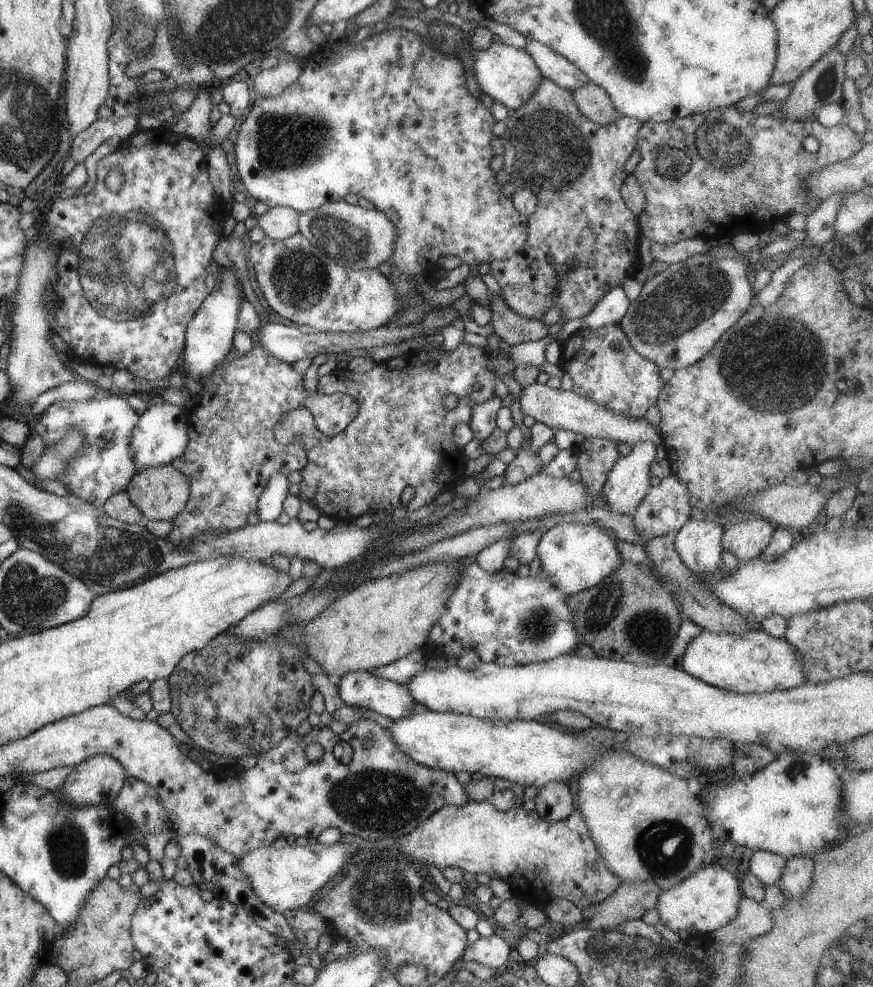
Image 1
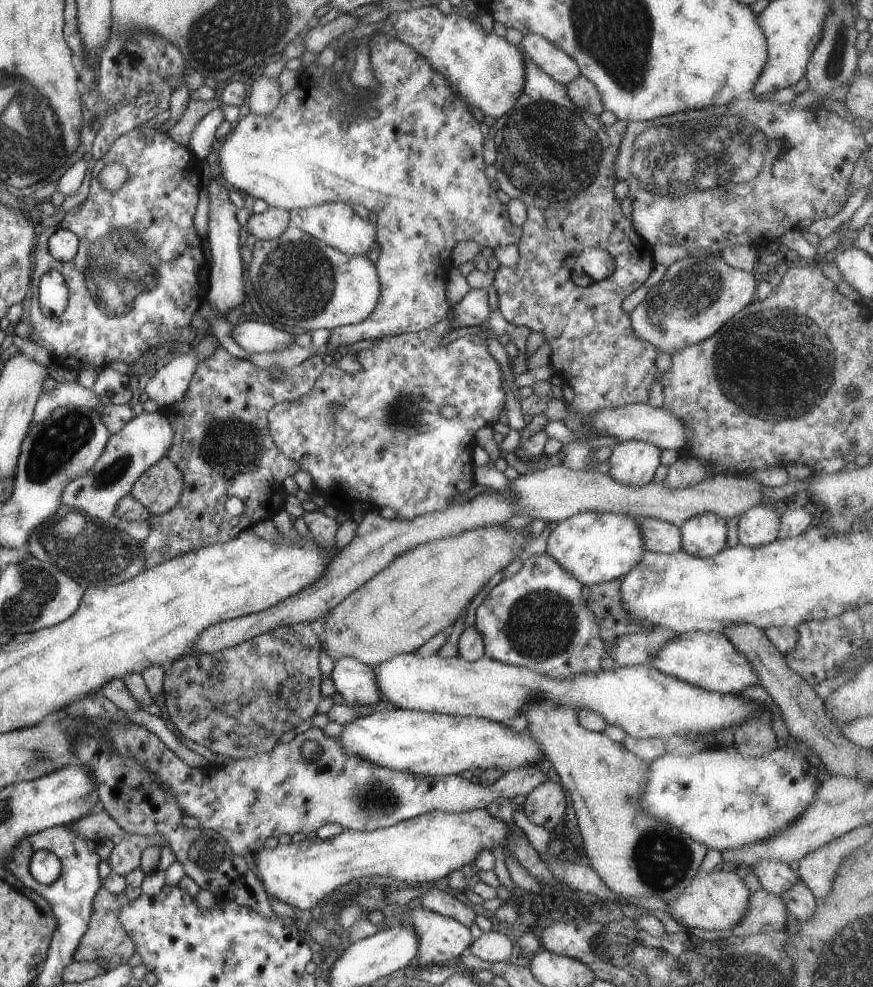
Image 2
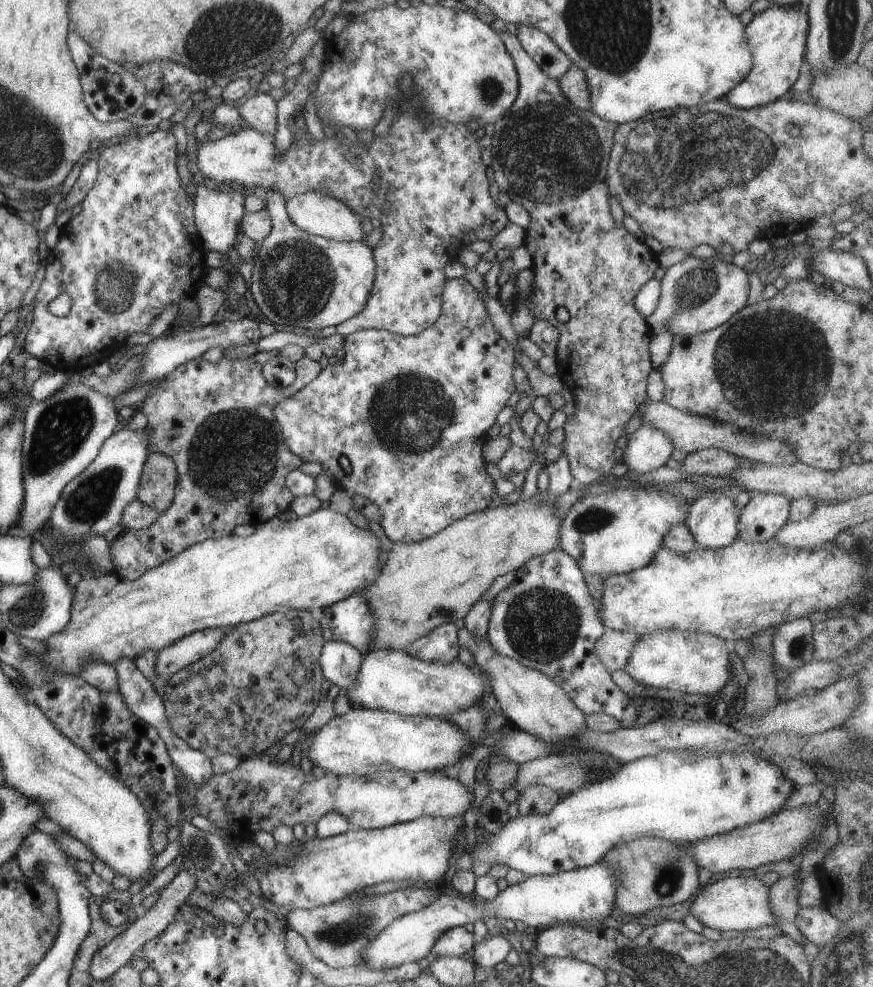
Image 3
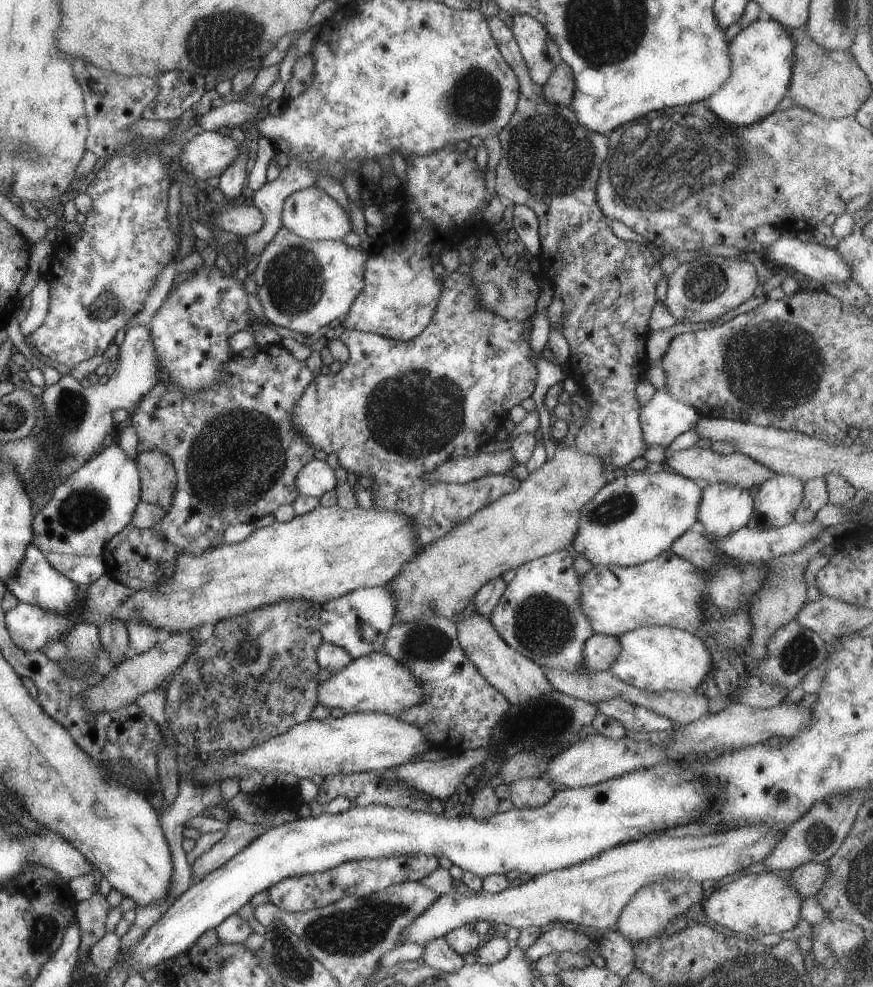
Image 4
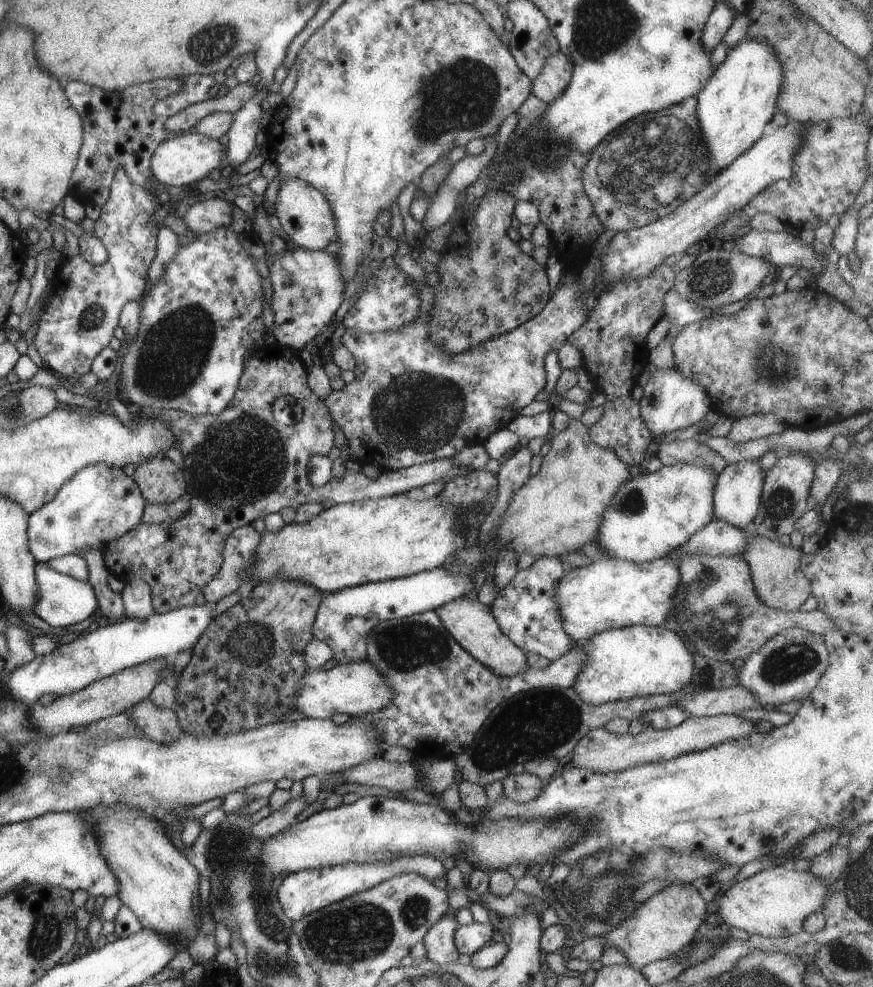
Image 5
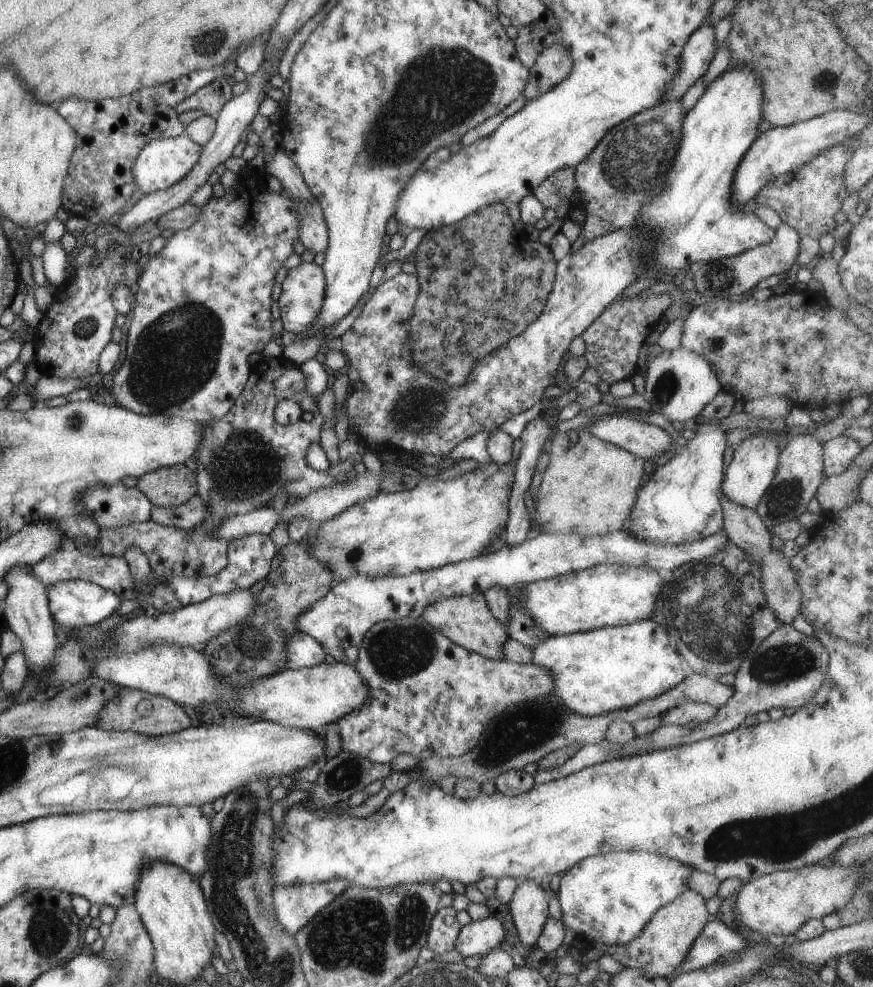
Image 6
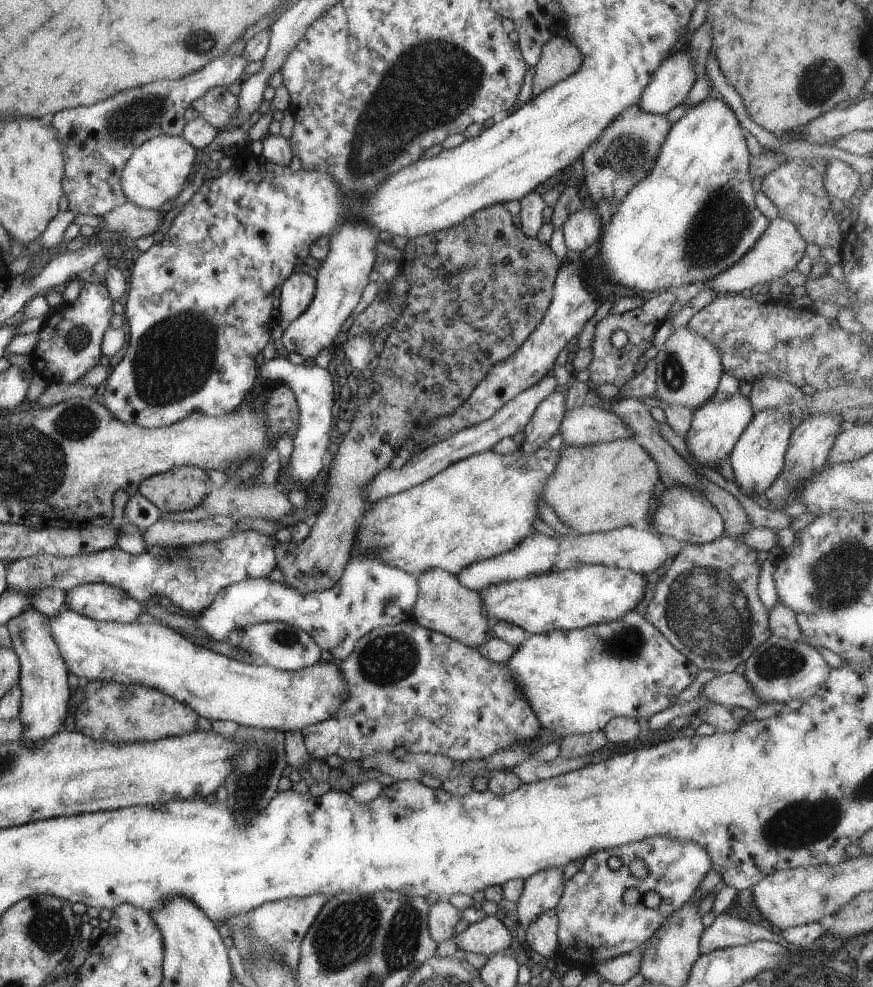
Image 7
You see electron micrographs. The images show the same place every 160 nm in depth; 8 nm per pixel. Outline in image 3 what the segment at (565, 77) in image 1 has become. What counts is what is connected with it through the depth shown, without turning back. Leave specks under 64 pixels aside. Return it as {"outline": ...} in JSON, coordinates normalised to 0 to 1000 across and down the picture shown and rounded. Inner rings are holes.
{"outline":[[[611,26],[592,27],[592,41],[599,52],[628,79],[638,79],[654,67],[654,61],[620,30]]]}

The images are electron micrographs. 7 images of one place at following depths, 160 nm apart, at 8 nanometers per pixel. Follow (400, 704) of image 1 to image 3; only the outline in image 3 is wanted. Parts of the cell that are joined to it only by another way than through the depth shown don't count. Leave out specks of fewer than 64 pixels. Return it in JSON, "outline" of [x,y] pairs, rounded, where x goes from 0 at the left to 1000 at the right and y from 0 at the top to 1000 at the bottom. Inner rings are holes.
{"outline":[[[372,649],[365,665],[365,678],[379,694],[388,696],[389,700],[397,699],[407,693],[415,665],[395,650]]]}

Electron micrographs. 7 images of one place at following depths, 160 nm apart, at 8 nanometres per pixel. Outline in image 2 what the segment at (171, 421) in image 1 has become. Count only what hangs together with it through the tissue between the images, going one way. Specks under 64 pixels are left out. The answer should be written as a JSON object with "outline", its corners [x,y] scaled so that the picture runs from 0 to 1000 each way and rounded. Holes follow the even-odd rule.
{"outline":[[[182,413],[176,417],[163,415],[147,426],[141,434],[124,442],[116,460],[97,480],[74,491],[69,503],[70,514],[93,518],[116,529],[125,527],[132,510],[149,498],[158,482],[191,458],[197,442],[198,435]]]}

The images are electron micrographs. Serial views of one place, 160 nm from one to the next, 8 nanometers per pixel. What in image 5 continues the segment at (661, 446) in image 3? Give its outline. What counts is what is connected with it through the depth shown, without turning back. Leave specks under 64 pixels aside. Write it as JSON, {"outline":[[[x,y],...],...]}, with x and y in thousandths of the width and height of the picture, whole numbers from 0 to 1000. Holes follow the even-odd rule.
{"outline":[[[741,367],[739,374],[746,376],[746,383],[735,393],[731,410],[733,425],[739,429],[740,435],[748,444],[755,444],[777,434],[784,435],[792,432],[805,425],[808,418],[814,414],[813,405],[806,393],[782,381],[774,373],[754,374]]]}

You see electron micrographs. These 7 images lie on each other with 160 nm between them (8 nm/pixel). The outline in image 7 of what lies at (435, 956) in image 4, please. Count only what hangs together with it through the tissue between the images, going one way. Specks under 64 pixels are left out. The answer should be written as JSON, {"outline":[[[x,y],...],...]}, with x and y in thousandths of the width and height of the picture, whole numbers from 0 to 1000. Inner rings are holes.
{"outline":[[[502,913],[493,918],[489,926],[490,946],[498,955],[520,949],[519,942],[527,932],[527,923],[513,913]]]}

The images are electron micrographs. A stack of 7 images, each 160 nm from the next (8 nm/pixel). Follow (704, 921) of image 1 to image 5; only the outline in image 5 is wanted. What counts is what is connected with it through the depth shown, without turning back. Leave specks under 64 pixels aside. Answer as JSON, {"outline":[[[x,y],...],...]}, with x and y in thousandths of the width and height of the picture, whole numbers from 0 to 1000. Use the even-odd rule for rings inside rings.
{"outline":[[[906,874],[881,878],[851,892],[840,894],[830,905],[822,910],[822,927],[835,939],[852,942],[857,947],[875,949],[900,949],[919,941],[921,930],[942,920],[947,894],[931,888],[927,882],[911,882]]]}

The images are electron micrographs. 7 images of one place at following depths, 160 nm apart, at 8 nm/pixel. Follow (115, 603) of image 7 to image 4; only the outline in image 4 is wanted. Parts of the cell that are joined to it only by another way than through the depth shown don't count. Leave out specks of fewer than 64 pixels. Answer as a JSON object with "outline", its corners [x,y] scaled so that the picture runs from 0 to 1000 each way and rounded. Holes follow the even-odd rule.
{"outline":[[[38,550],[30,553],[29,562],[23,567],[16,584],[9,584],[6,588],[10,601],[14,601],[21,609],[42,613],[45,616],[54,617],[76,624],[76,619],[86,612],[88,608],[87,592],[77,585],[70,584],[52,567],[50,561],[41,555]]]}

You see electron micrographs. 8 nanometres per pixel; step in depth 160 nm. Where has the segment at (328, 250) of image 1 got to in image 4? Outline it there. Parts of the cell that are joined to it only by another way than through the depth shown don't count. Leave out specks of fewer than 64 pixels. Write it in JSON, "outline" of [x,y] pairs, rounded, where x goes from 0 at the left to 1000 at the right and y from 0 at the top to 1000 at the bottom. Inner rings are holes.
{"outline":[[[345,186],[326,201],[323,205],[321,224],[330,234],[355,244],[392,243],[402,234],[396,213],[361,186],[354,188]]]}

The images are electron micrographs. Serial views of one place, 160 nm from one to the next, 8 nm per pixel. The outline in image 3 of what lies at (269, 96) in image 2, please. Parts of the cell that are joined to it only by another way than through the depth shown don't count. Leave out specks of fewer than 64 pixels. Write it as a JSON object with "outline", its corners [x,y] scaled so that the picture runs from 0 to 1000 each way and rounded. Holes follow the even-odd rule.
{"outline":[[[301,88],[297,94],[283,99],[271,110],[278,125],[299,136],[315,136],[317,130],[316,103],[305,94]]]}

